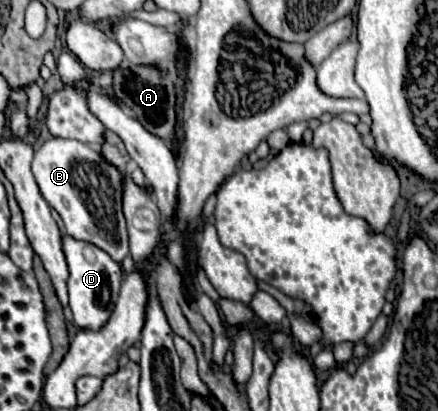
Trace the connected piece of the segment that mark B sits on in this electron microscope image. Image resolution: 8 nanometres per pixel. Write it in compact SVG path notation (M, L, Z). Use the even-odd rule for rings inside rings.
M52 138L50 142L44 142L40 150L36 150L32 174L38 182L44 200L50 204L50 208L54 208L60 214L64 222L64 232L68 236L102 248L116 262L124 260L124 256L128 254L128 232L122 214L122 174L118 174L118 170L114 170L114 166L110 166L110 162L102 158L100 148L92 148L78 140ZM94 188L102 188L102 206L100 194L98 198L92 194ZM82 190L88 190L88 194L82 194Z

